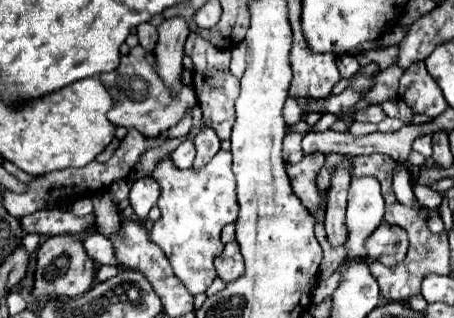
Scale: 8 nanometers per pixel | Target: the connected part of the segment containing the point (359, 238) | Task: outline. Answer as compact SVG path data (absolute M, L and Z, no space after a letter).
M373 176L351 178L349 184L349 208L347 208L347 230L349 238L345 242L347 260L363 258L365 238L383 220L383 196L381 186Z

